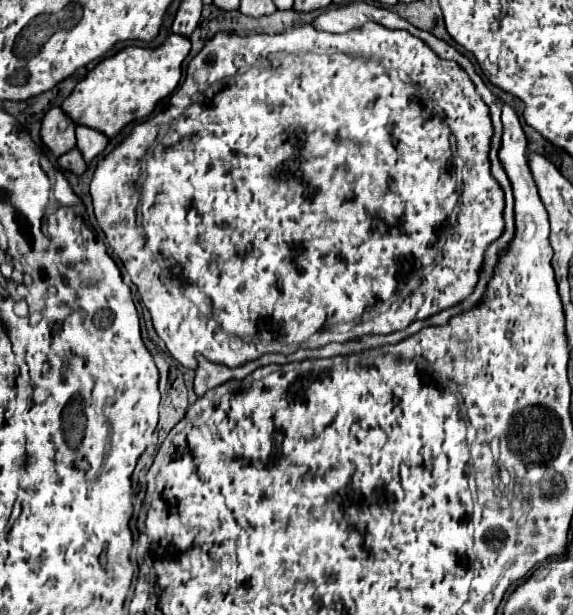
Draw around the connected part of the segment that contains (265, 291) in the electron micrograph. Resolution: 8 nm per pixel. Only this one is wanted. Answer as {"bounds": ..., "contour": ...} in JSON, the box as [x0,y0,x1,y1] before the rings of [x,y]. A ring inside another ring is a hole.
{"bounds":[91,22,503,368],"contour":[[[367,22],[367,24],[365,24],[365,26],[363,26],[363,28],[359,28],[359,30],[353,30],[353,32],[347,32],[347,34],[327,34],[327,32],[319,32],[319,30],[315,30],[315,28],[313,28],[313,26],[311,26],[311,24],[305,24],[305,26],[299,26],[299,28],[289,28],[289,30],[285,30],[285,32],[283,32],[283,34],[271,34],[271,36],[269,36],[269,34],[249,34],[249,36],[237,36],[237,34],[225,34],[225,32],[221,32],[221,34],[217,34],[217,36],[215,36],[215,38],[211,38],[211,40],[209,40],[209,42],[207,42],[207,44],[205,44],[205,46],[203,46],[203,50],[201,50],[201,52],[199,52],[199,54],[197,54],[197,56],[195,56],[195,58],[193,58],[193,60],[191,60],[191,61],[190,61],[190,62],[189,62],[189,64],[188,64],[188,68],[187,68],[187,76],[186,76],[186,79],[185,79],[185,81],[184,81],[184,82],[183,82],[183,84],[182,84],[182,85],[181,85],[181,86],[180,86],[180,88],[179,88],[179,89],[177,89],[177,90],[176,90],[176,91],[175,91],[175,92],[174,92],[174,93],[173,93],[173,95],[171,95],[171,97],[169,97],[169,103],[168,103],[168,106],[167,106],[167,107],[166,107],[166,108],[165,108],[165,109],[164,109],[164,110],[163,110],[163,112],[162,112],[162,113],[161,113],[161,114],[156,114],[156,115],[155,115],[155,116],[154,116],[154,118],[152,118],[152,116],[150,116],[150,117],[149,117],[149,118],[147,118],[147,119],[145,119],[145,120],[142,120],[142,121],[139,121],[139,122],[137,122],[137,123],[136,123],[136,124],[135,124],[135,125],[134,125],[134,127],[133,127],[133,132],[131,132],[131,134],[129,134],[129,136],[127,136],[127,138],[125,138],[125,140],[123,140],[123,144],[119,144],[119,146],[117,146],[117,148],[115,148],[115,150],[113,150],[113,152],[111,152],[111,154],[109,154],[109,156],[107,156],[107,158],[105,158],[105,160],[101,160],[101,162],[99,162],[99,164],[97,164],[97,170],[95,170],[95,174],[93,174],[93,182],[91,182],[91,196],[93,196],[93,208],[95,208],[95,216],[97,216],[97,222],[99,222],[99,226],[101,226],[101,230],[103,230],[103,232],[105,232],[105,236],[107,236],[107,242],[109,242],[109,246],[111,246],[111,250],[113,250],[113,252],[115,252],[115,254],[117,254],[117,256],[119,256],[119,260],[121,260],[121,262],[123,262],[123,266],[125,266],[125,270],[127,270],[127,274],[129,274],[129,276],[131,276],[131,282],[133,282],[133,284],[135,284],[135,286],[137,286],[137,290],[139,290],[139,294],[141,294],[141,302],[143,302],[143,304],[145,304],[145,306],[147,306],[147,310],[149,310],[149,314],[151,314],[151,320],[153,320],[153,326],[155,326],[155,332],[157,332],[157,336],[159,336],[159,338],[161,338],[161,340],[163,340],[163,342],[165,342],[165,346],[167,346],[167,350],[169,350],[169,352],[171,352],[171,356],[173,356],[173,358],[175,358],[175,360],[177,360],[177,362],[181,362],[181,364],[183,364],[183,366],[187,366],[187,368],[195,368],[195,366],[197,366],[197,362],[195,362],[195,354],[197,354],[197,352],[199,352],[199,354],[203,354],[203,356],[205,356],[205,358],[209,358],[209,360],[213,360],[213,362],[219,362],[219,364],[227,364],[227,366],[231,366],[231,368],[233,368],[233,366],[239,366],[239,364],[245,364],[245,362],[249,362],[249,360],[255,360],[255,358],[259,358],[259,356],[263,356],[263,354],[267,354],[267,352],[283,352],[283,354],[291,354],[291,352],[295,352],[295,350],[299,350],[299,348],[319,348],[319,346],[325,346],[325,344],[329,344],[329,342],[347,342],[347,340],[353,340],[353,338],[357,338],[357,336],[363,336],[363,334],[389,334],[389,332],[397,332],[397,330],[403,330],[403,328],[405,328],[405,326],[409,326],[409,324],[411,324],[411,322],[415,322],[415,320],[425,320],[425,318],[429,318],[429,316],[433,316],[433,314],[437,314],[437,312],[441,312],[441,310],[445,310],[445,308],[449,308],[449,306],[455,306],[455,304],[457,304],[457,302],[461,302],[461,300],[463,300],[463,298],[467,298],[467,296],[469,296],[469,294],[471,294],[471,292],[473,292],[473,288],[475,288],[475,284],[477,284],[477,280],[479,280],[479,268],[481,268],[481,264],[483,264],[483,252],[485,252],[485,248],[487,248],[487,246],[489,246],[489,244],[491,244],[491,242],[493,242],[493,240],[497,240],[497,238],[499,238],[499,236],[501,236],[501,232],[503,232],[503,192],[501,192],[501,188],[499,188],[499,184],[497,184],[497,182],[495,182],[495,178],[493,178],[493,176],[491,176],[491,172],[489,172],[489,158],[487,158],[487,152],[489,152],[489,142],[491,142],[491,136],[493,136],[493,132],[491,132],[491,130],[493,130],[493,126],[491,126],[491,118],[489,118],[489,108],[487,108],[487,104],[485,104],[485,102],[483,102],[483,100],[481,100],[481,96],[479,96],[479,94],[477,94],[477,92],[475,92],[475,86],[473,86],[473,82],[471,82],[471,80],[469,80],[469,76],[467,76],[467,74],[465,74],[465,70],[463,70],[463,68],[461,68],[461,66],[459,66],[459,64],[457,64],[457,62],[451,62],[451,60],[441,60],[441,58],[439,58],[439,56],[437,56],[437,54],[435,54],[435,52],[433,52],[433,50],[431,50],[431,48],[429,48],[429,46],[427,46],[427,44],[425,44],[425,42],[421,42],[421,40],[419,40],[419,38],[415,38],[415,36],[411,36],[411,34],[409,34],[409,32],[403,32],[403,30],[387,30],[387,28],[383,28],[383,26],[379,26],[379,24],[375,24],[375,22]],[[207,80],[220,80],[220,83],[221,83],[221,81],[222,81],[222,84],[219,84],[219,86],[217,86],[217,88],[215,88],[215,90],[213,90],[213,88],[206,88],[206,86],[207,86]],[[161,124],[169,124],[169,128],[167,128],[167,134],[165,134],[165,136],[163,136],[163,138],[161,138],[161,140],[159,140],[159,142],[157,142],[157,144],[154,144],[154,143],[156,143],[156,138],[157,138],[157,134],[158,134],[158,131],[159,131],[159,126],[161,126]],[[143,154],[145,154],[145,158],[143,158],[143,172],[147,172],[147,180],[145,180],[145,182],[143,182],[143,184],[141,184],[141,186],[139,186],[139,178],[141,178],[141,170],[139,170],[139,162],[141,162],[141,156],[143,156]],[[137,214],[139,214],[139,216],[143,216],[143,226],[141,226],[141,224],[137,224]]]}

